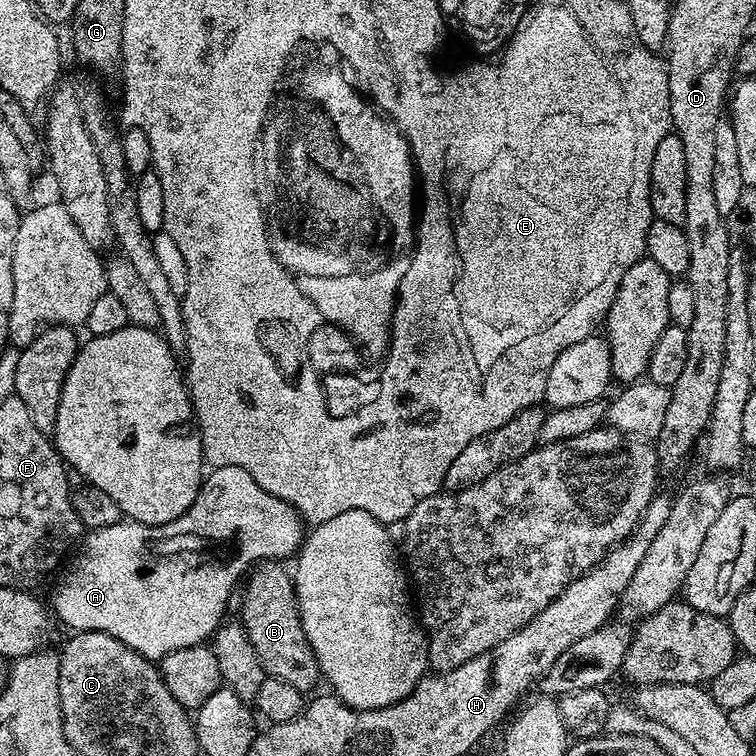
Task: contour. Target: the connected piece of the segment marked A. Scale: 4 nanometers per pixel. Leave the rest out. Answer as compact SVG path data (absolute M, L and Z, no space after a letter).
M242 466L212 468L205 475L198 490L198 498L194 498L190 510L186 510L186 514L174 518L174 522L166 522L165 524L121 522L114 526L106 526L105 528L89 531L83 537L82 545L84 544L84 549L81 550L80 556L73 555L67 561L67 564L69 563L68 569L66 569L66 564L63 571L59 573L59 576L61 575L60 581L57 582L56 589L52 592L50 608L54 613L55 619L57 616L66 627L72 628L68 630L75 630L76 632L105 632L114 638L118 638L123 644L130 646L138 654L145 656L147 660L158 662L166 654L170 654L174 650L182 650L195 644L204 644L225 619L226 613L224 611L228 608L228 599L231 598L232 591L236 588L236 583L238 583L238 588L242 577L249 571L250 566L261 560L279 560L284 562L287 561L287 556L288 559L295 557L300 550L300 541L304 539L305 535L306 525L301 520L300 515L297 514L296 508L286 502L282 502L278 498L274 498L274 494L262 490L262 486L258 486L258 482L254 482L254 478L250 478L250 474L246 474L246 470L242 470Z

